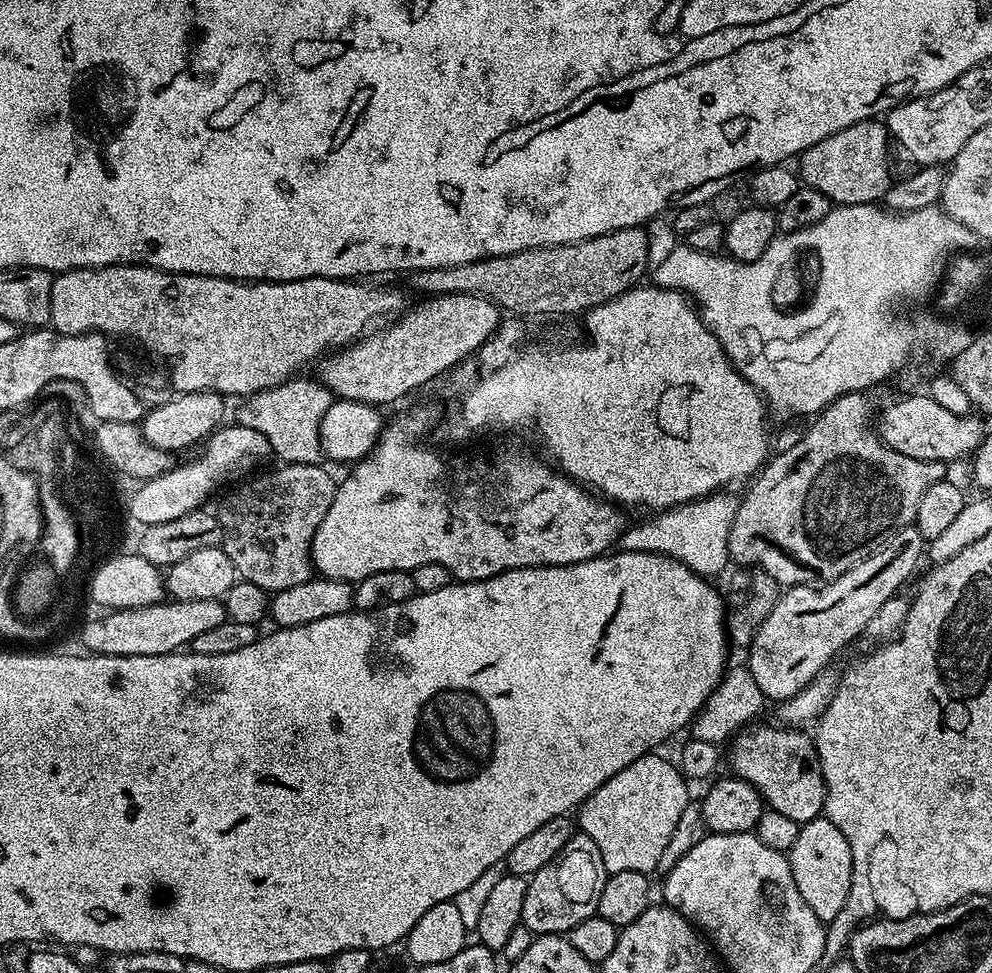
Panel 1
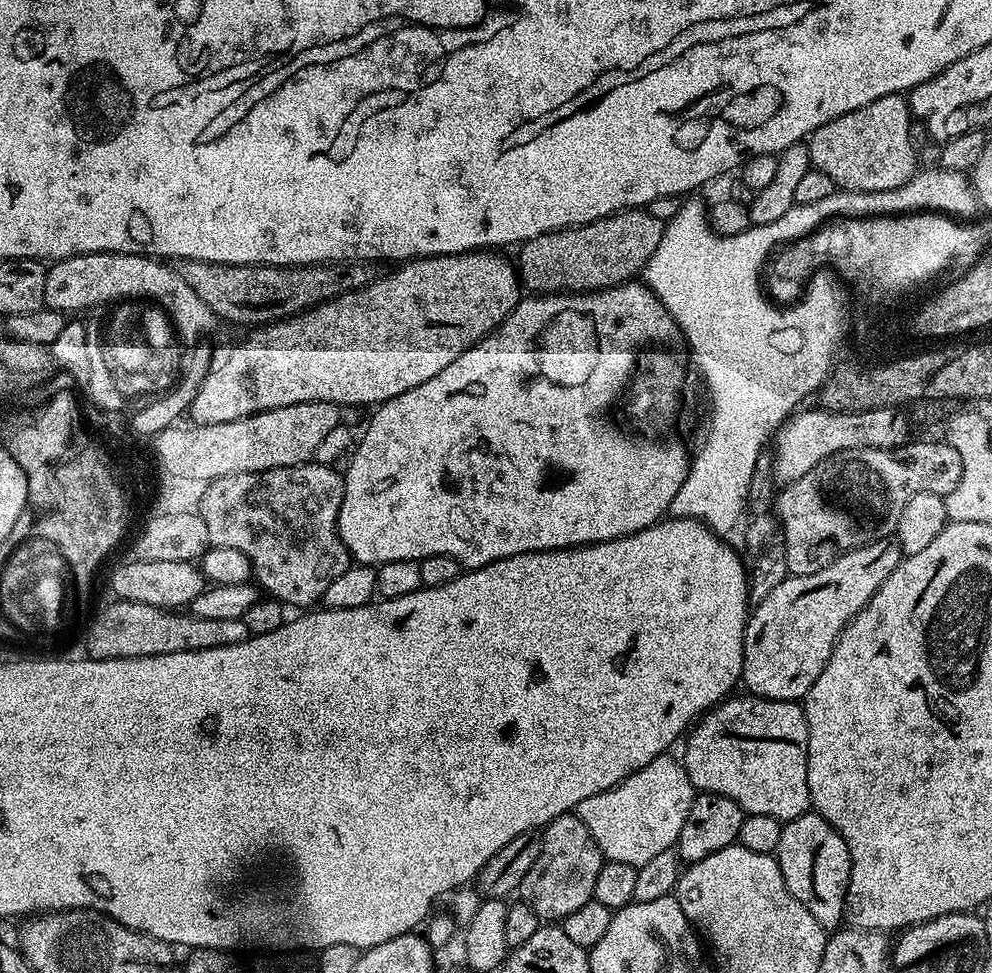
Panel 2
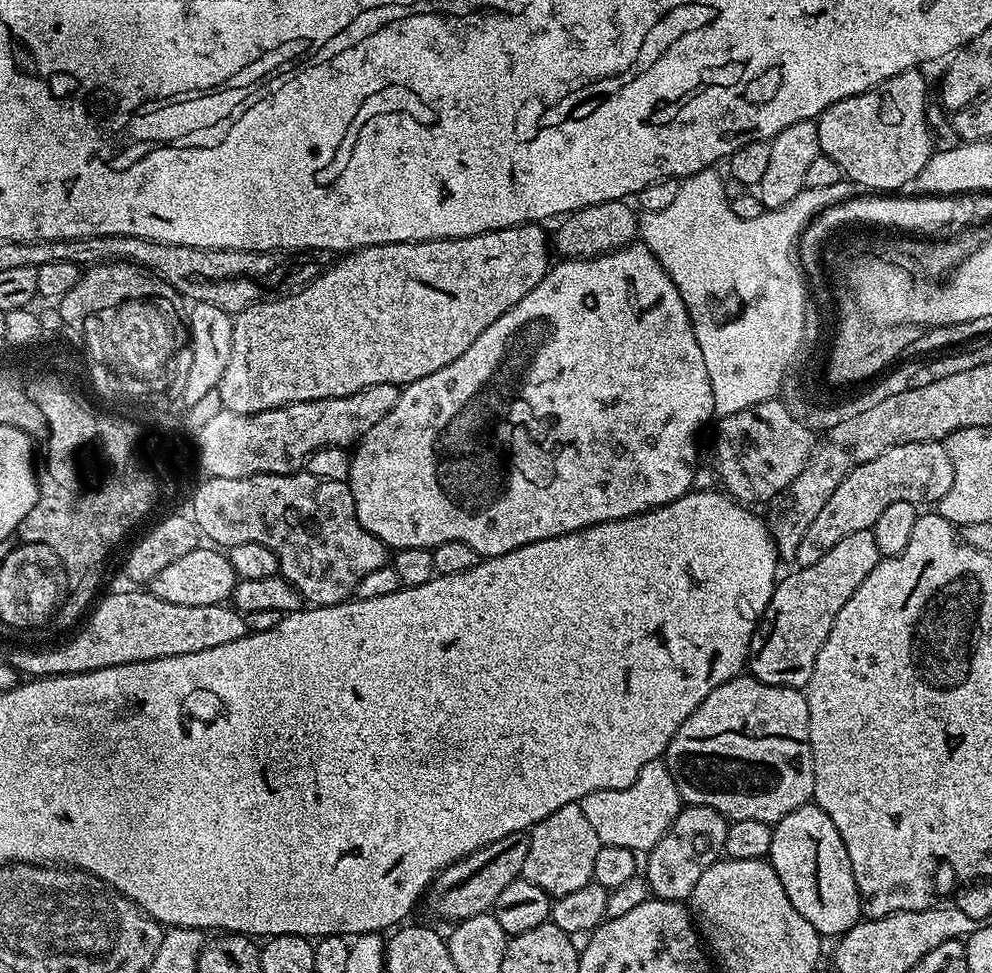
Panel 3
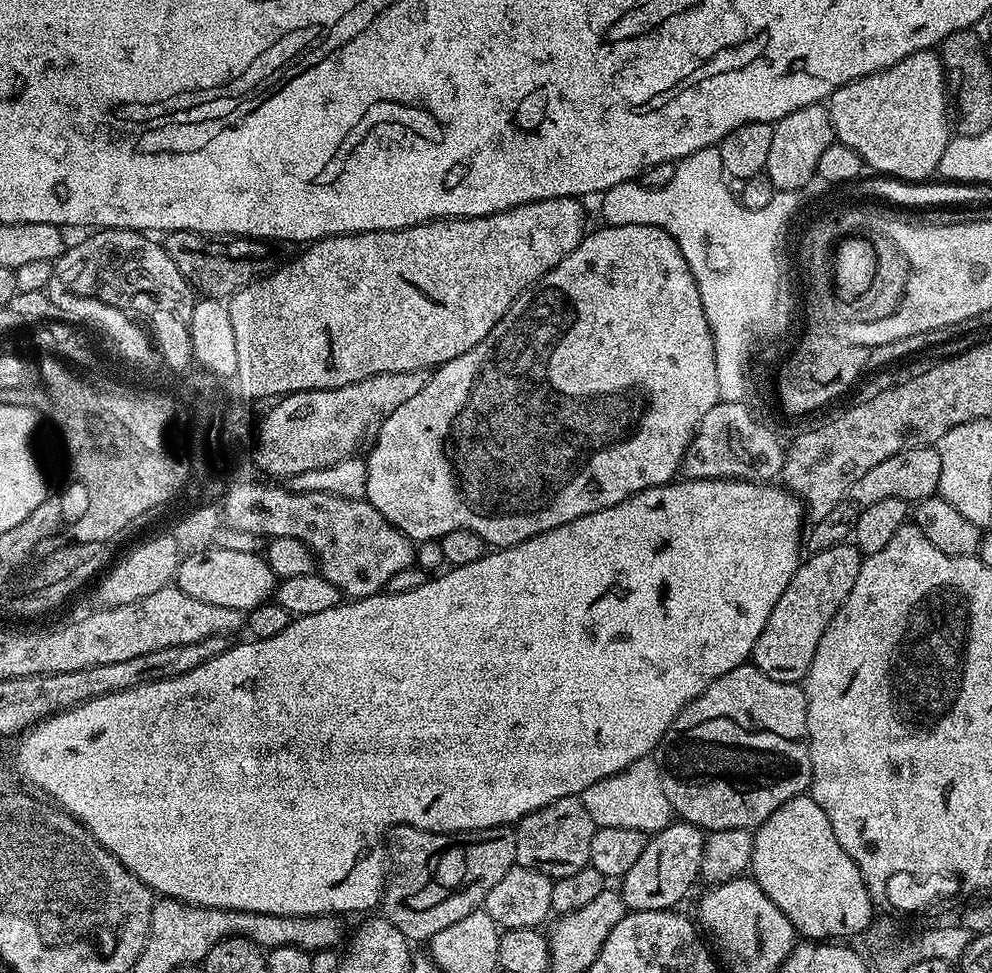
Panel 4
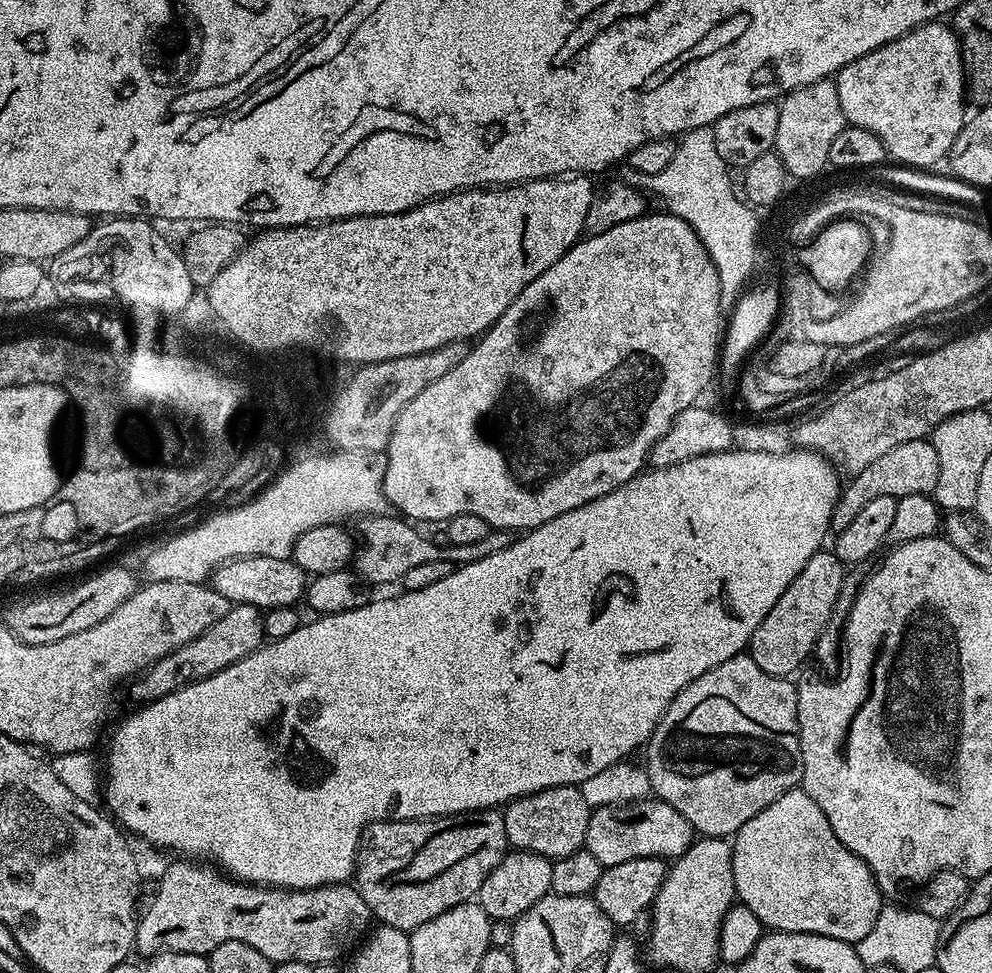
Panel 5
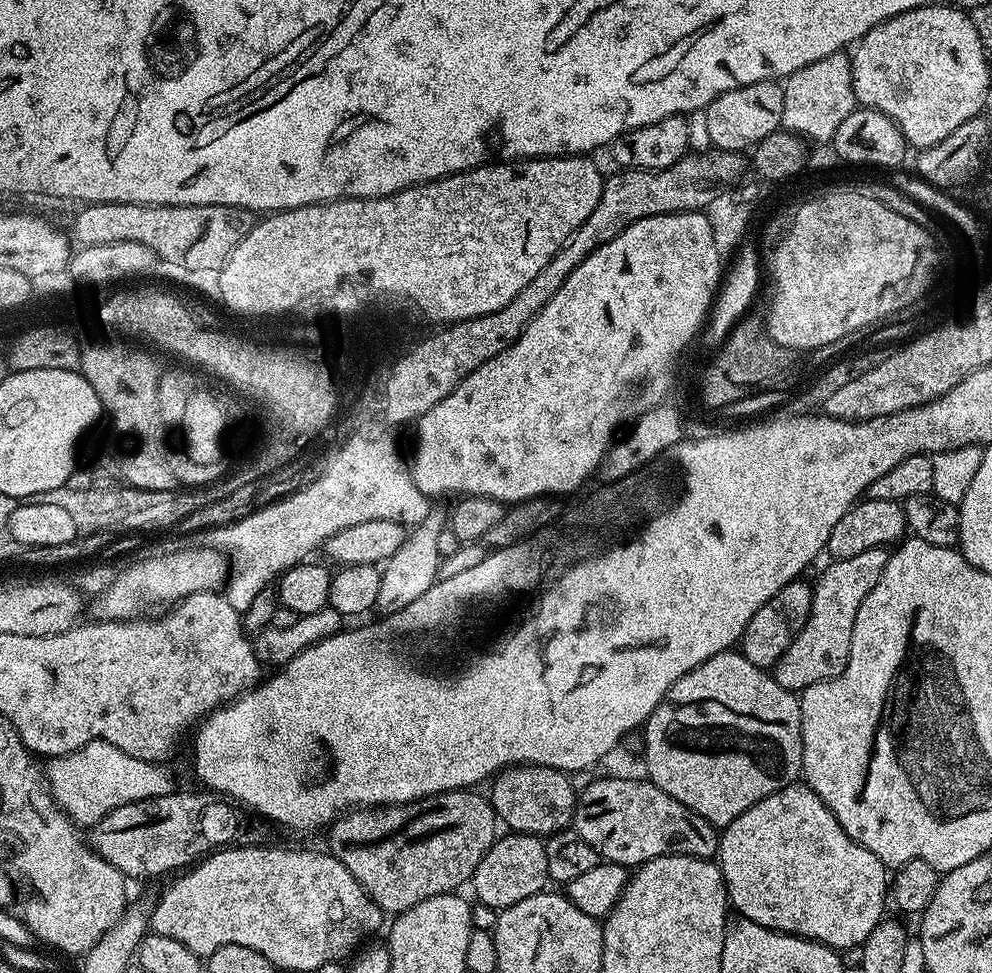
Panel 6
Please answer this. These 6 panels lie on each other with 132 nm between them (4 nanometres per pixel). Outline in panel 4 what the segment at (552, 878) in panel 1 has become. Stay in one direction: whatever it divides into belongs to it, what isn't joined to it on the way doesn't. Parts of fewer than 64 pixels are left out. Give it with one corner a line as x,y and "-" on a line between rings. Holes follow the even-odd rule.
579,796
558,798
516,821
516,864
558,880
566,878
566,874
589,867
590,842
596,829

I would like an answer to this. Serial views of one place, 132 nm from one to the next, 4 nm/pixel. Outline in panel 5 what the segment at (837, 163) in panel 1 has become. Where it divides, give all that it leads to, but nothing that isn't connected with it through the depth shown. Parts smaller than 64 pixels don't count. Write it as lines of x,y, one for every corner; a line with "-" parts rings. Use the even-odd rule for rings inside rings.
944,22
919,24
917,28
911,28
902,34
902,38
886,42
886,46
878,46
878,50
870,50
870,54
862,54
862,58
837,72
834,79
845,121
853,128
870,130
897,165
928,170
933,167
931,164
939,160
941,163
966,121
966,57
959,36

